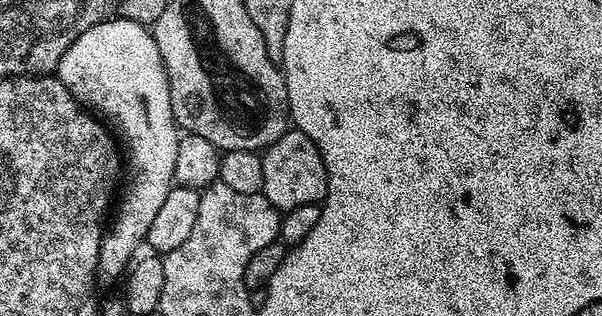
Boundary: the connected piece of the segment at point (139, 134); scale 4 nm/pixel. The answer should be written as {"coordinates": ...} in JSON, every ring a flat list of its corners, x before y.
{"coordinates":[[109,16,99,24,87,28,87,32,83,32,83,36,79,36,79,40,75,40,71,48,67,48,67,52,63,52,63,56,57,61,55,76,77,97,78,102,100,115,123,143,123,158,127,163,127,174,129,170,129,183,126,184,125,191,124,186,120,191,115,213,102,233,101,251,97,257,97,268,102,279,120,279,134,261,138,253,136,250,143,246,147,232,151,232,151,224,159,212,159,207,163,205,167,192,171,192,175,185,173,177,175,155,179,152,179,127,173,118,171,92,163,56,159,56,159,44,153,38,150,27,135,20]]}

